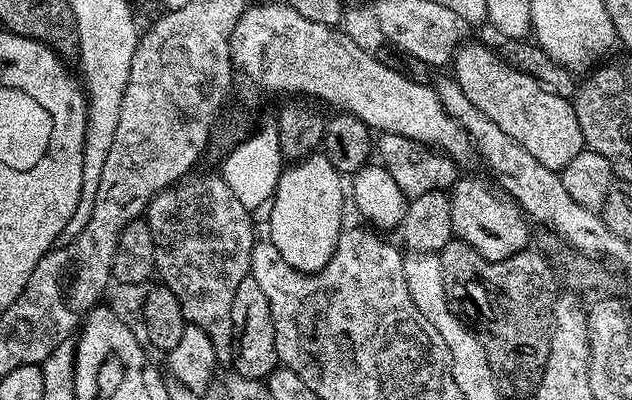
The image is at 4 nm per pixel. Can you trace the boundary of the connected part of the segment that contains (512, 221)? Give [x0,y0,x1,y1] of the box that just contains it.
[448,177,530,260]

